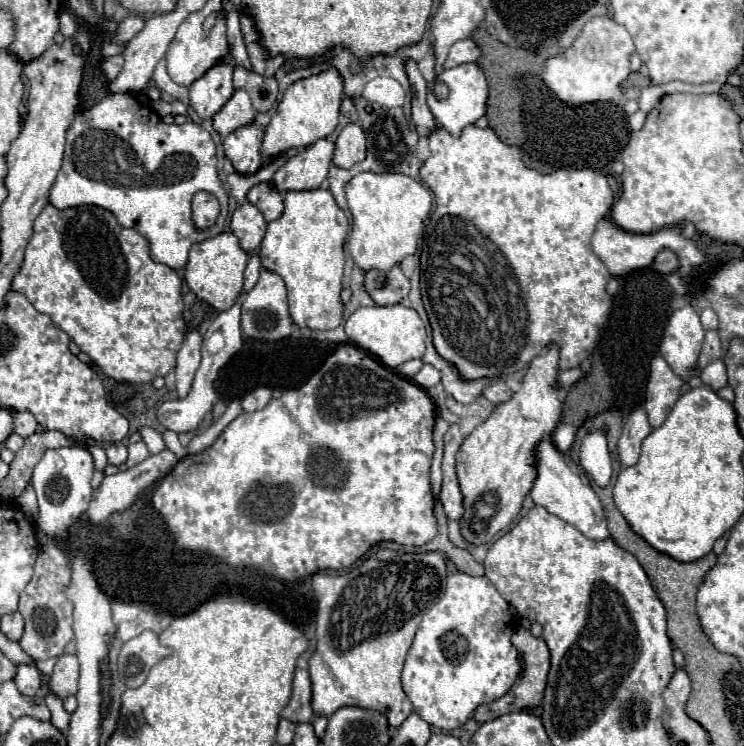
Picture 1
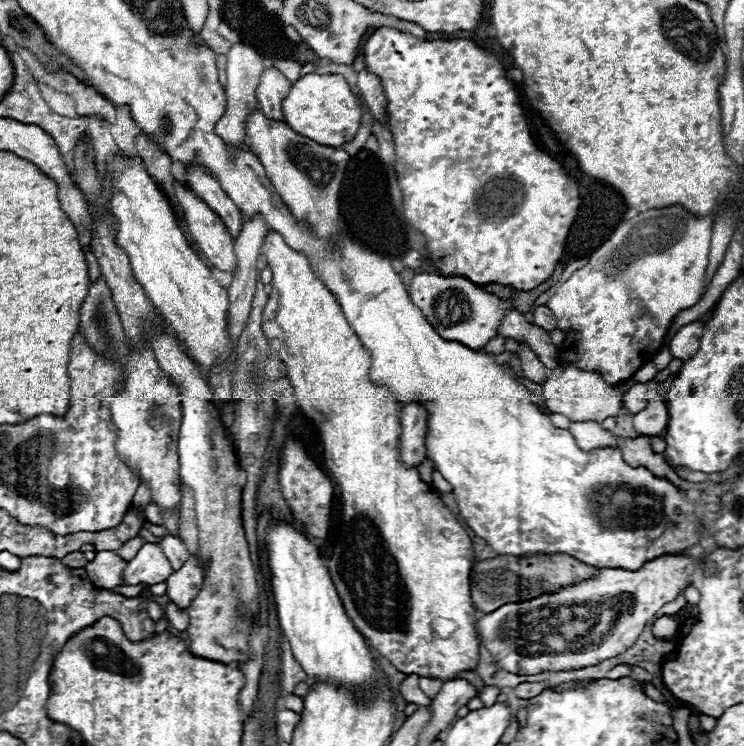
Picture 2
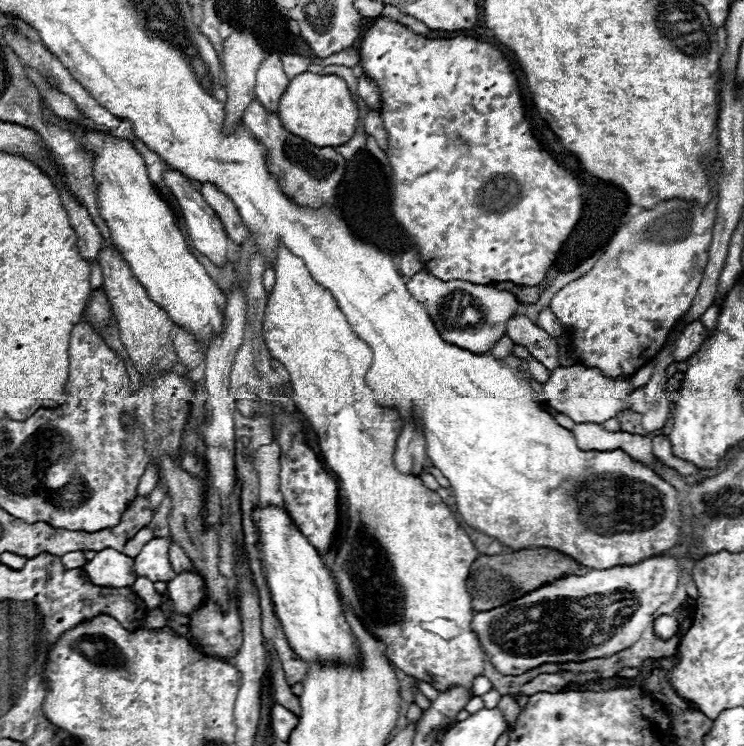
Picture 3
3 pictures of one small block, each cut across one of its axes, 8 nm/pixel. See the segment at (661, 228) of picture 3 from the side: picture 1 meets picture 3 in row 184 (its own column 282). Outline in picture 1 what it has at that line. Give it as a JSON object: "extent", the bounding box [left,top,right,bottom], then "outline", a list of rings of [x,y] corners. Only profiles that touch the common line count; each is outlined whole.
{"extent":[282,668,314,722],"outline":[[[296,668],[294,672],[294,684],[292,684],[292,696],[288,706],[282,710],[282,718],[290,722],[310,722],[314,718],[312,710],[312,682],[310,674],[304,668]]]}

